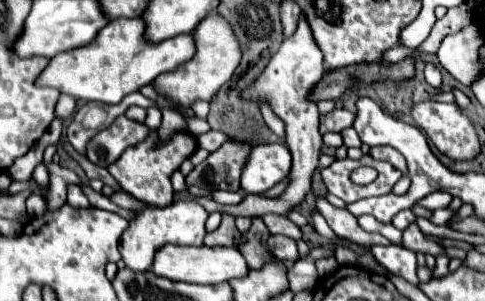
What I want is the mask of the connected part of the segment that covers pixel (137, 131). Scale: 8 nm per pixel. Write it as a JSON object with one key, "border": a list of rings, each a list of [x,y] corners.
{"border":[[[119,116],[109,128],[97,132],[87,144],[87,156],[93,164],[107,168],[113,164],[129,146],[139,144],[149,134],[149,129],[143,123]]]}

